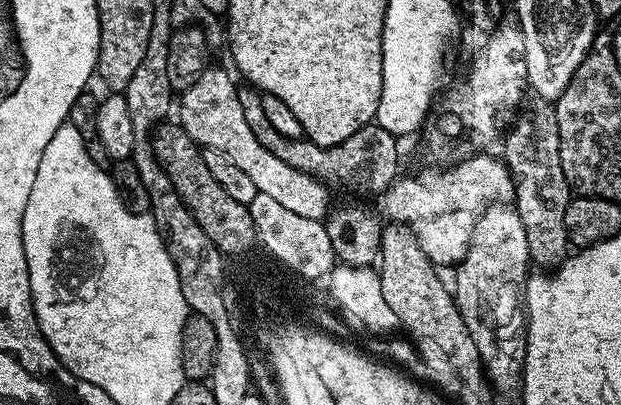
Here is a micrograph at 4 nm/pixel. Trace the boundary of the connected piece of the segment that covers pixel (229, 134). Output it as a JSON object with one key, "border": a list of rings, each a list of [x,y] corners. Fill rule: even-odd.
{"border":[[[211,66],[206,69],[195,84],[186,91],[181,92],[182,116],[180,122],[182,128],[205,149],[220,149],[256,185],[258,193],[268,193],[284,209],[292,213],[300,213],[300,217],[312,217],[313,219],[325,220],[331,210],[330,191],[331,188],[322,180],[304,173],[300,169],[292,169],[292,165],[284,165],[280,157],[268,153],[260,141],[256,141],[256,133],[248,129],[248,121],[244,121],[244,109],[240,109],[238,100],[238,87],[230,80],[230,75],[220,68]]]}

